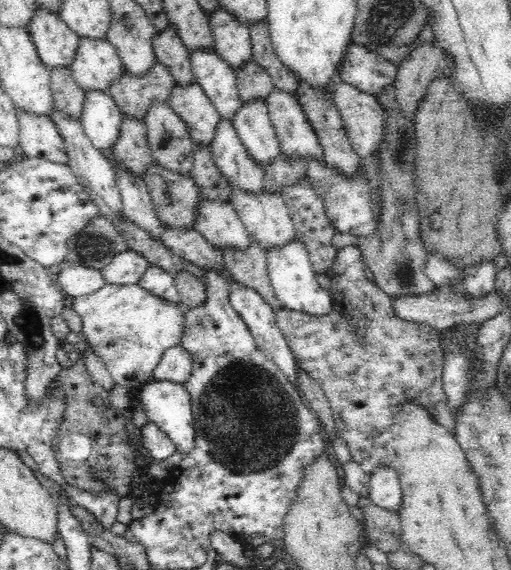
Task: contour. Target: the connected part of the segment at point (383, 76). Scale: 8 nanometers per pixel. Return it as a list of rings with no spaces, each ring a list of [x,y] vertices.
[[[352,42],[337,75],[341,81],[376,96],[397,80],[397,66],[375,51],[368,51],[368,48]]]

